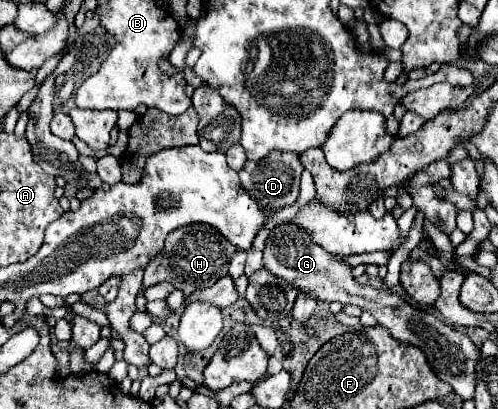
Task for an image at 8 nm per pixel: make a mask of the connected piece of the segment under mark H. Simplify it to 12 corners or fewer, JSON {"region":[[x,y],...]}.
{"region":[[203,223],[169,233],[141,291],[161,281],[187,295],[229,273],[235,245]]}

